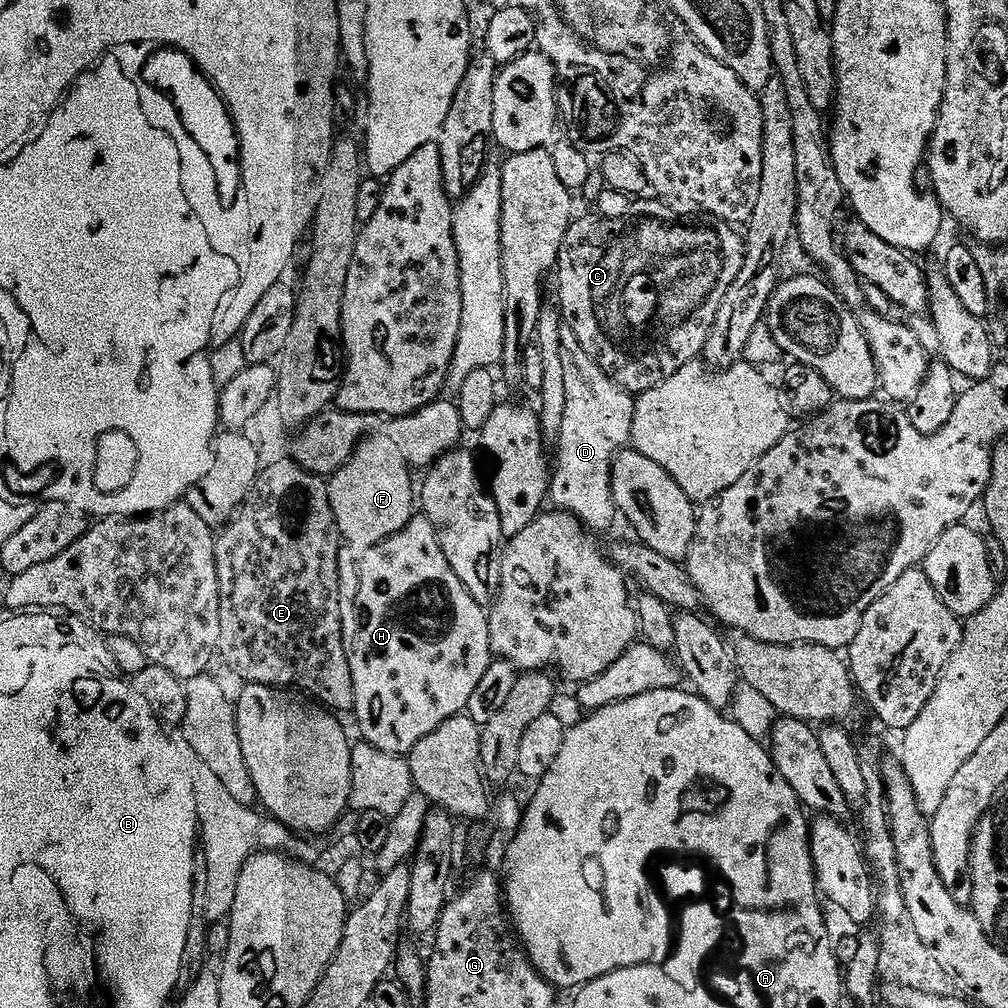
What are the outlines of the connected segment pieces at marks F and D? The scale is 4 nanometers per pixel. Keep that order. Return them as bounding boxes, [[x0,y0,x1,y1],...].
[[328,435,414,546],[549,326,634,531]]

